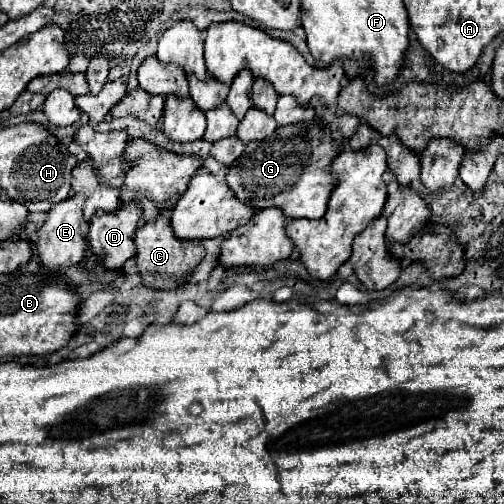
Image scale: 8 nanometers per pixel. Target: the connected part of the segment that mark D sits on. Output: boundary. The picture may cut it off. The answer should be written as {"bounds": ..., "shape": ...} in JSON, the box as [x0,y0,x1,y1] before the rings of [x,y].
{"bounds":[87,204,141,270],"shape":[[[137,204],[121,206],[117,212],[97,212],[91,218],[87,234],[91,252],[103,260],[109,270],[119,270],[135,256],[135,232],[141,220]]]}

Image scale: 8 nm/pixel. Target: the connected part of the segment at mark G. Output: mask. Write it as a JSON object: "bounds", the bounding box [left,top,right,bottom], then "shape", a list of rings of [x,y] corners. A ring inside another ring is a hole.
{"bounds":[227,124,337,218],"shape":[[[289,124],[279,126],[273,136],[251,142],[227,172],[227,186],[239,202],[249,204],[255,212],[265,208],[281,208],[285,218],[321,218],[333,190],[333,178],[327,166],[337,156],[331,132],[325,124]]]}

